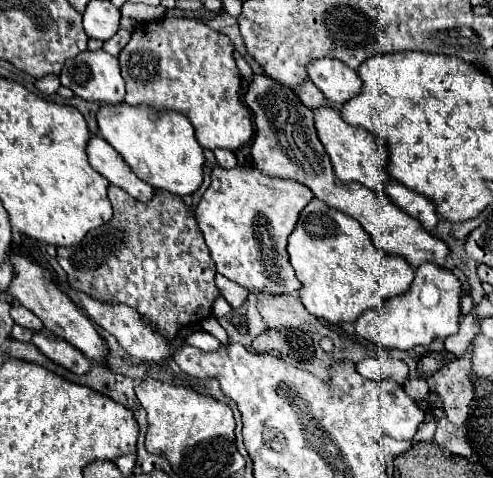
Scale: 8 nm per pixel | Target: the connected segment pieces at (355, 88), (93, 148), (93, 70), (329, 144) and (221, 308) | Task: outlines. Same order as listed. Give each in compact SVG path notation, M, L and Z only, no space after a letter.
M318 58L306 66L308 78L322 90L328 102L344 104L360 94L362 80L344 62L332 58Z
M94 136L88 142L88 160L90 160L90 166L96 172L100 172L112 186L122 188L124 192L128 192L132 198L136 198L140 202L150 202L152 200L154 188L146 186L146 182L142 182L122 162L122 158L118 158L118 152L108 142L102 142L102 138Z
M96 50L96 52L80 52L76 58L66 60L60 72L60 84L70 88L76 96L84 98L84 100L94 100L94 102L102 102L102 104L118 104L124 102L124 80L120 76L120 66L118 66L118 58L106 54L104 50Z
M320 106L320 108L314 108L312 112L314 112L314 126L318 132L318 138L326 150L326 154L330 156L334 174L342 182L360 182L360 184L376 190L382 182L390 180L390 176L386 174L386 150L380 148L374 132L346 124L342 120L342 116L330 106Z
M218 296L216 300L214 300L214 304L212 304L214 308L212 308L212 314L216 316L216 318L224 318L224 316L228 316L230 312L232 312L232 308L230 308L230 304L222 298L222 296Z

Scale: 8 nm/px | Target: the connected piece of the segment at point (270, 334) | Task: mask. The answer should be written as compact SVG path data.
M276 328L276 330L264 330L260 336L254 338L252 348L254 348L256 352L276 350L276 352L280 352L280 354L284 354L284 356L290 352L290 346L288 346L288 342L286 342L286 338L284 338L284 330L280 330L280 328Z

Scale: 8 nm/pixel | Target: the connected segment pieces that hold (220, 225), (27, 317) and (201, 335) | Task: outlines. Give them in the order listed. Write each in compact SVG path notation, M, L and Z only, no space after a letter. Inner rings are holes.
M220 168L212 170L212 184L202 194L194 216L204 234L216 270L248 290L260 290L268 296L292 294L302 288L294 268L290 268L286 238L292 234L298 214L312 200L312 192L296 182L266 176L256 168Z
M18 302L12 304L10 316L14 318L16 324L20 324L20 326L24 326L24 328L28 328L28 330L42 330L42 328L44 328L44 324L36 318L36 314L32 314L30 310L26 310L26 308L24 308L22 304L18 304Z
M204 330L196 331L188 336L188 344L204 352L216 351L221 346L217 338Z

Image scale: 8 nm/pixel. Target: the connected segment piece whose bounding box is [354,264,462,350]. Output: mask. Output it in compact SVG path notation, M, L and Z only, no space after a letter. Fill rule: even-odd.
M422 264L416 268L416 278L410 286L410 290L402 296L390 298L388 304L384 302L378 308L370 308L366 310L356 322L356 334L372 340L384 348L396 348L396 350L410 350L416 346L428 346L432 344L436 338L448 338L452 334L458 332L458 320L460 320L460 280L448 272L448 270L438 270L436 266L430 264ZM424 282L432 282L438 286L440 290L440 302L432 308L426 308L418 294L424 286Z

